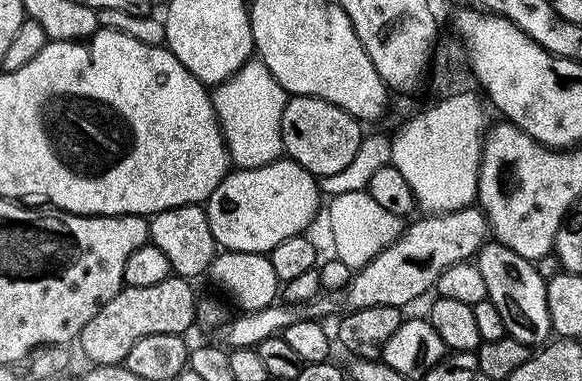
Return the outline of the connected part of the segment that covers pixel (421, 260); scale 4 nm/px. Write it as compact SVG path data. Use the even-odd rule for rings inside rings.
M477 207L419 217L410 229L408 226L396 241L375 255L375 259L352 274L352 280L343 289L346 310L380 305L406 307L416 297L423 296L428 289L430 292L436 286L439 275L447 271L447 267L476 258L491 233L484 213Z

